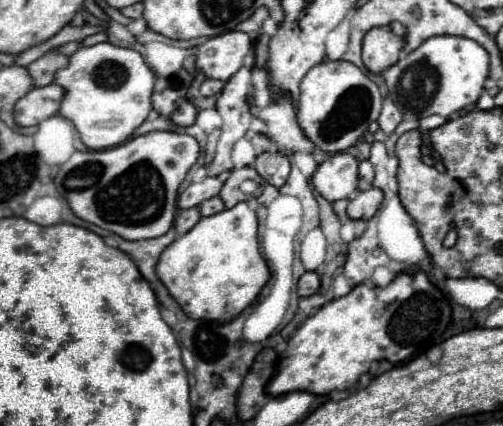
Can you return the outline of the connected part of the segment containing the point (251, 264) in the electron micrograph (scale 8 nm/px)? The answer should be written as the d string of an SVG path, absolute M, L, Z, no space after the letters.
M240 202L230 210L200 218L190 232L178 236L162 252L156 274L190 318L230 322L258 298L270 280L270 270L258 248L256 212Z

